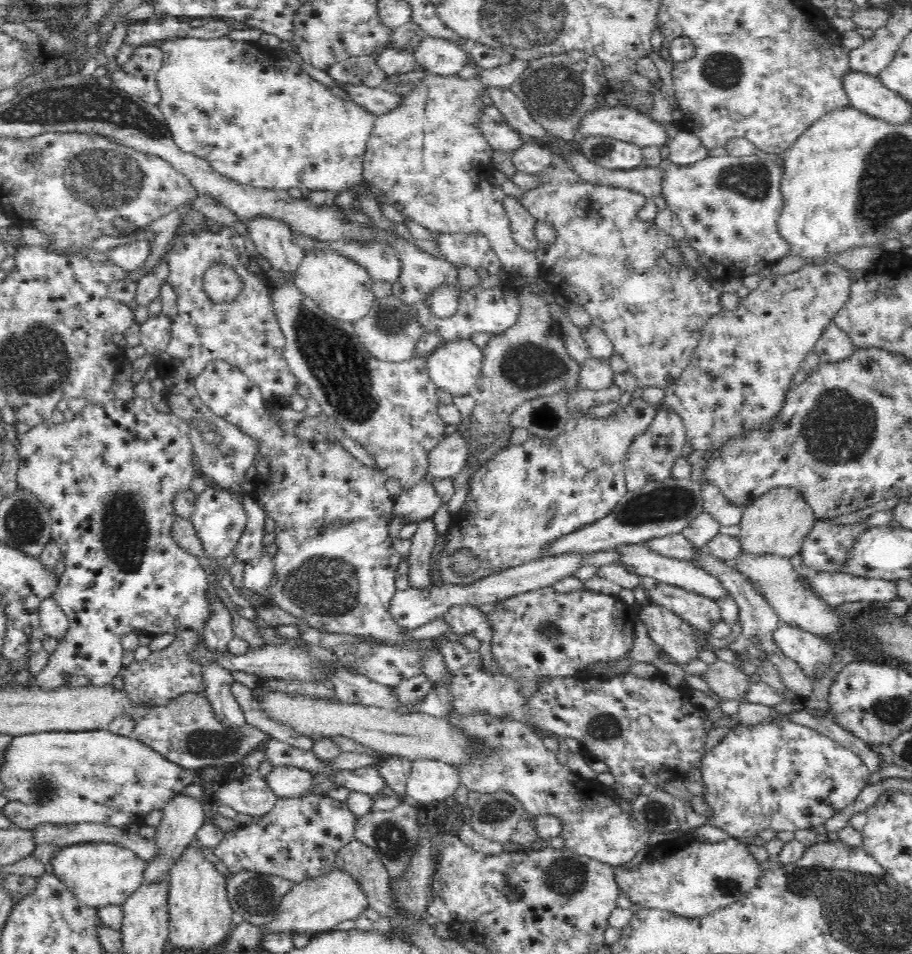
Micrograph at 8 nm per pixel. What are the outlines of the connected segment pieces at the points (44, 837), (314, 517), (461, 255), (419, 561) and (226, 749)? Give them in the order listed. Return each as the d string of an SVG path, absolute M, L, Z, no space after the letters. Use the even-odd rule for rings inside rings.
M40 822L28 828L34 846L53 844L57 848L89 842L105 842L132 849L142 860L156 856L156 845L152 839L138 837L134 832L124 832L121 828L99 822Z
M220 359L208 361L204 368L198 372L198 376L195 378L195 387L197 388L197 393L200 395L200 398L204 401L204 404L206 404L214 414L225 418L230 424L237 426L242 432L245 432L246 434L255 434L255 436L258 436L261 439L262 452L260 452L260 456L258 456L258 460L256 460L256 464L258 463L259 465L259 471L252 483L255 489L255 499L259 500L259 503L265 506L265 510L269 514L269 517L274 519L277 524L275 529L277 537L276 542L278 544L277 553L275 554L275 568L277 571L273 578L273 604L303 618L306 625L318 628L324 632L364 636L370 640L375 640L375 642L380 642L380 645L387 647L410 647L410 650L418 655L418 670L420 670L420 673L432 683L432 688L434 688L434 690L450 691L450 702L454 702L453 673L449 671L448 665L446 664L445 656L441 651L439 639L434 638L427 640L424 638L416 638L416 640L414 640L414 638L410 638L410 636L408 636L408 628L404 628L401 624L398 624L398 621L391 612L392 600L394 594L397 592L394 583L396 582L396 570L398 570L398 564L401 562L402 555L396 552L392 541L389 539L389 524L393 522L391 513L392 505L394 505L394 498L389 495L385 488L388 478L384 474L381 474L376 468L370 468L370 466L362 464L362 462L360 462L358 458L354 458L348 450L344 450L338 441L313 441L298 439L294 434L283 435L280 425L276 424L276 426L273 426L273 424L267 422L268 408L260 394L258 386L252 383L242 371L239 371L235 366L228 364L226 361Z
M482 234L437 235L435 242L446 259L458 267L468 265L473 269L486 268L489 274L503 268L489 240Z
M432 517L416 526L417 530L408 554L409 583L412 587L429 588L433 584L429 575L432 554L441 537L438 536L438 528Z
M205 683L202 690L186 690L168 698L164 704L152 704L136 717L135 727L130 737L140 740L156 752L166 757L166 760L178 763L187 769L204 768L204 766L231 765L239 766L239 761L258 749L258 746L269 740L270 734L256 728L248 722L244 724L228 724L222 722L213 709L213 704L205 693Z

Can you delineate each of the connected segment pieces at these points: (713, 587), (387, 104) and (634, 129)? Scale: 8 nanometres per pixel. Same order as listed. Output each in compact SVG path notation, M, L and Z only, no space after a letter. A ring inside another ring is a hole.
M636 542L634 544L616 544L616 546L612 546L610 549L614 549L614 552L620 556L619 562L622 565L634 573L638 573L640 576L649 576L658 582L665 582L666 584L684 588L684 590L694 592L695 594L704 596L704 598L710 598L715 602L718 602L718 600L726 600L726 598L733 598L734 600L732 593L722 585L720 579L696 566L692 560L670 558L669 556L664 556L650 550L642 543Z
M342 83L344 83L344 89L339 91L340 93L356 104L366 106L366 109L376 115L382 115L399 104L399 94L384 90L381 86L372 88L362 84Z
M622 105L588 116L582 123L581 135L604 133L637 144L640 148L661 148L670 140L666 129L666 126L654 121L649 114Z

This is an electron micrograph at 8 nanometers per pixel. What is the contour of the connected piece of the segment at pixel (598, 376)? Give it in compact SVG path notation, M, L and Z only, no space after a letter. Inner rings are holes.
M590 357L578 370L578 380L574 388L581 391L605 391L612 386L615 372L607 360L596 360Z

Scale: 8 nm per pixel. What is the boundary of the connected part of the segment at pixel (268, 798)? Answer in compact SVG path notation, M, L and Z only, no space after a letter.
M257 773L242 778L230 777L227 785L214 792L213 799L252 817L268 814L279 799L268 781Z

